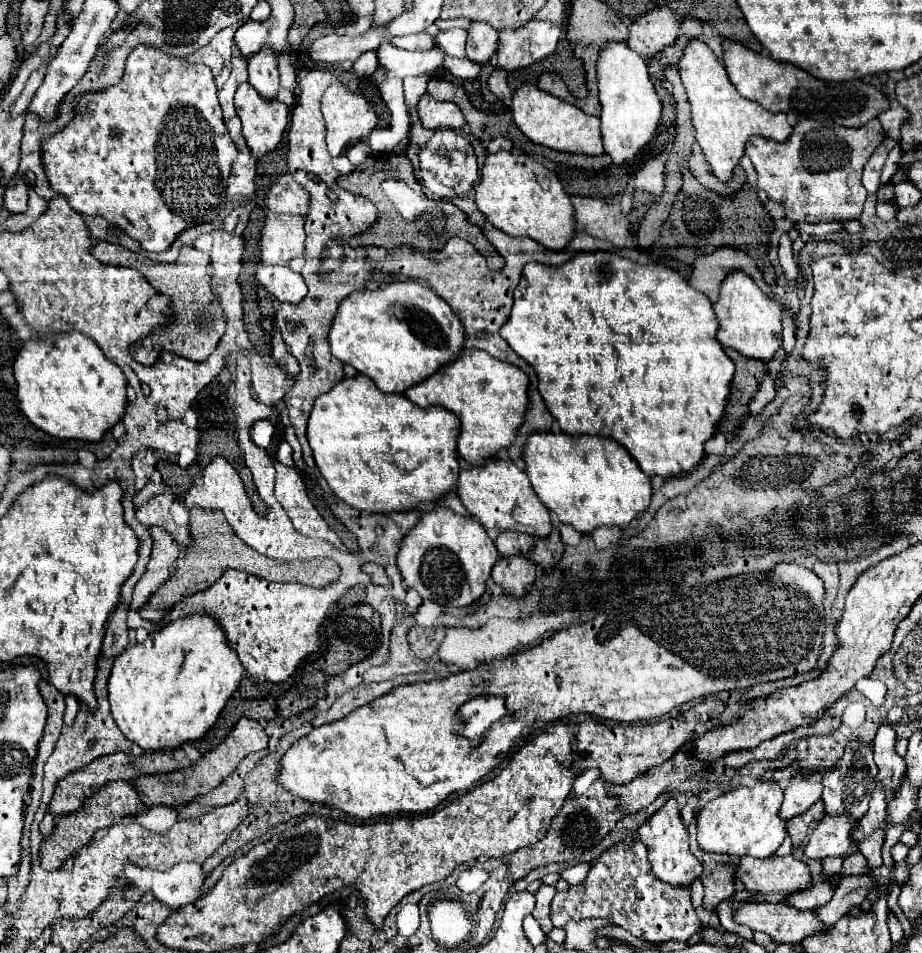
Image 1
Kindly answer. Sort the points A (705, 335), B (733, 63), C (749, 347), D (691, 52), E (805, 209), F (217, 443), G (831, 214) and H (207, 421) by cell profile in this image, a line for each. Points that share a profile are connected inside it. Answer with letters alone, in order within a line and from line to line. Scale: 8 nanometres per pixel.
A
B
C
D
E G
F H

